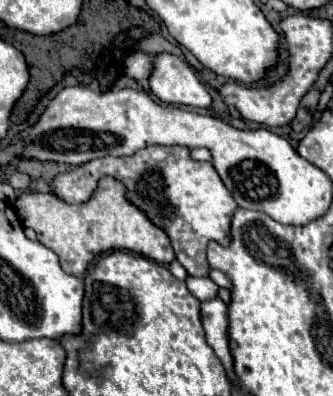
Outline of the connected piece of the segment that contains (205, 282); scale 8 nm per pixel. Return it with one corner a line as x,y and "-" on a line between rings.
188,277
186,283
188,283
188,291
200,301
208,301
208,297
218,297
218,285
210,283
210,279

